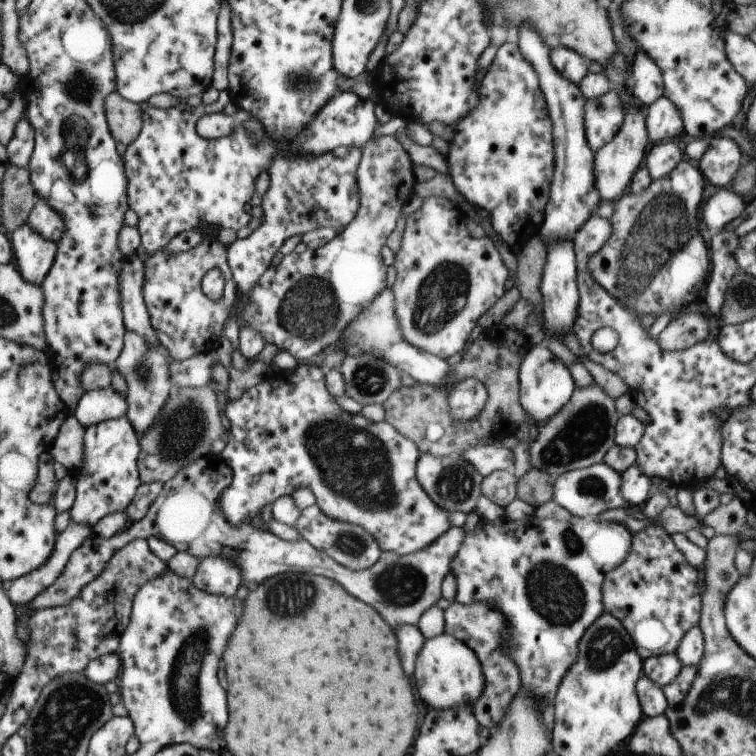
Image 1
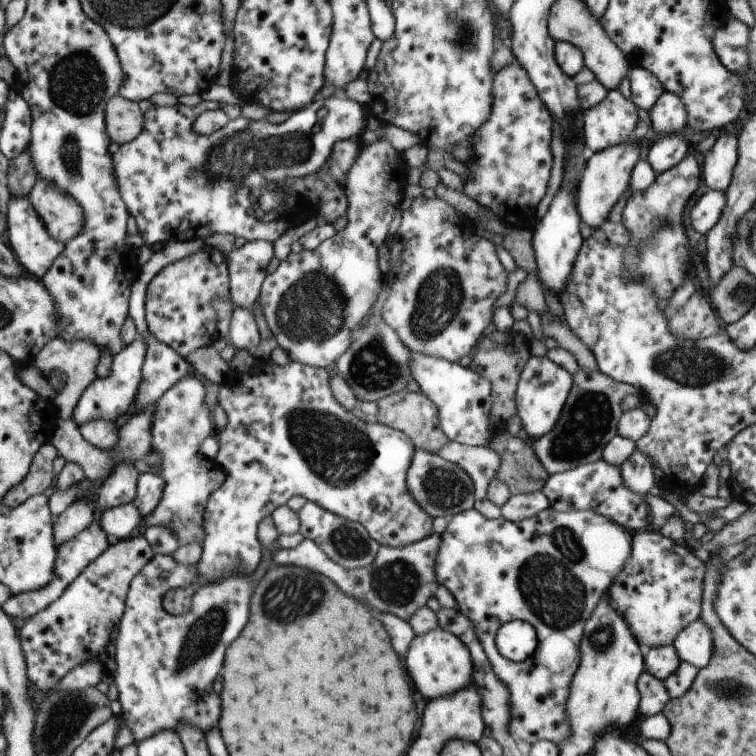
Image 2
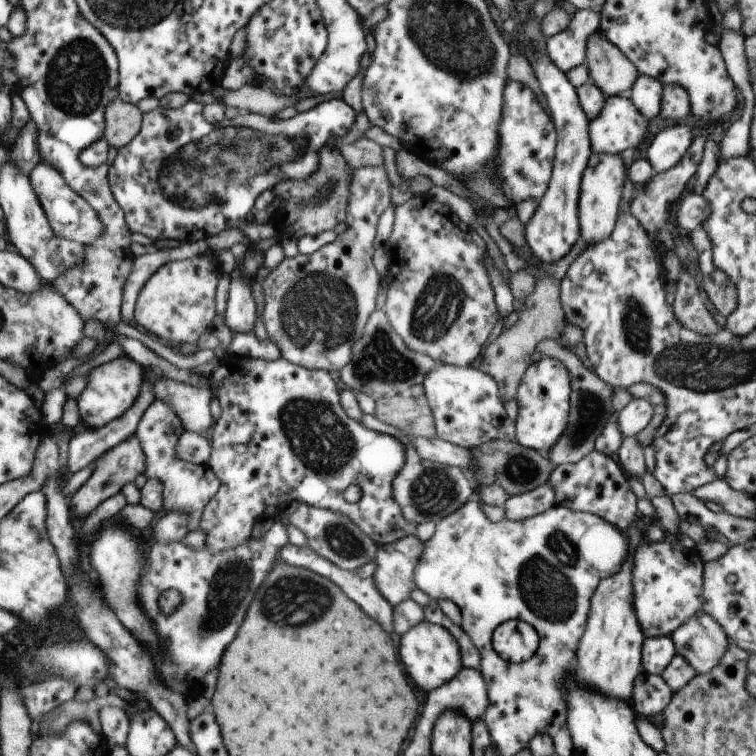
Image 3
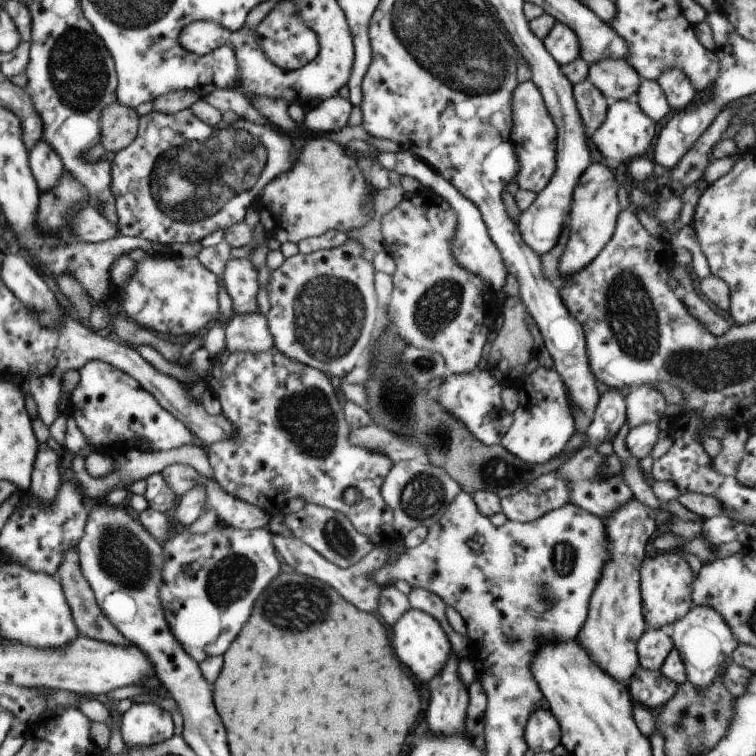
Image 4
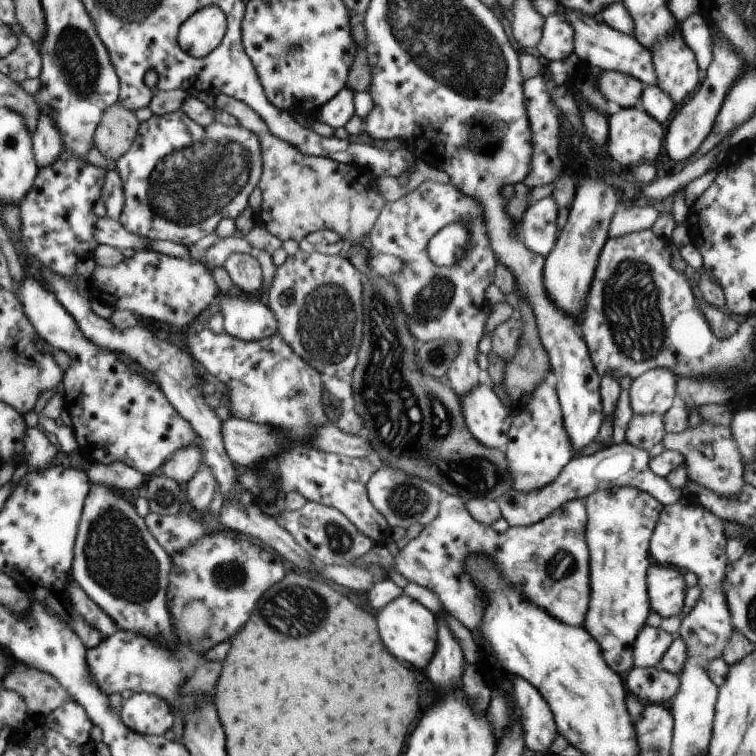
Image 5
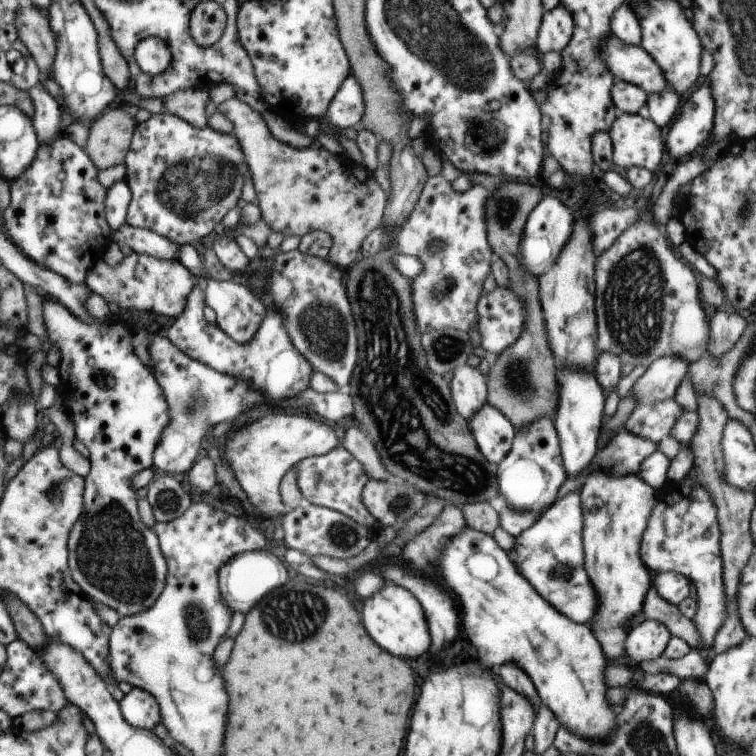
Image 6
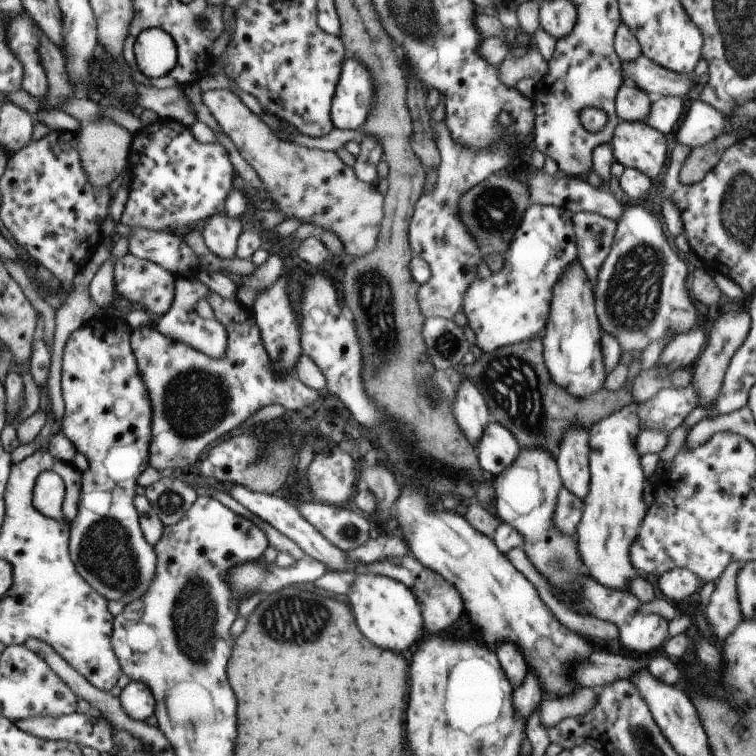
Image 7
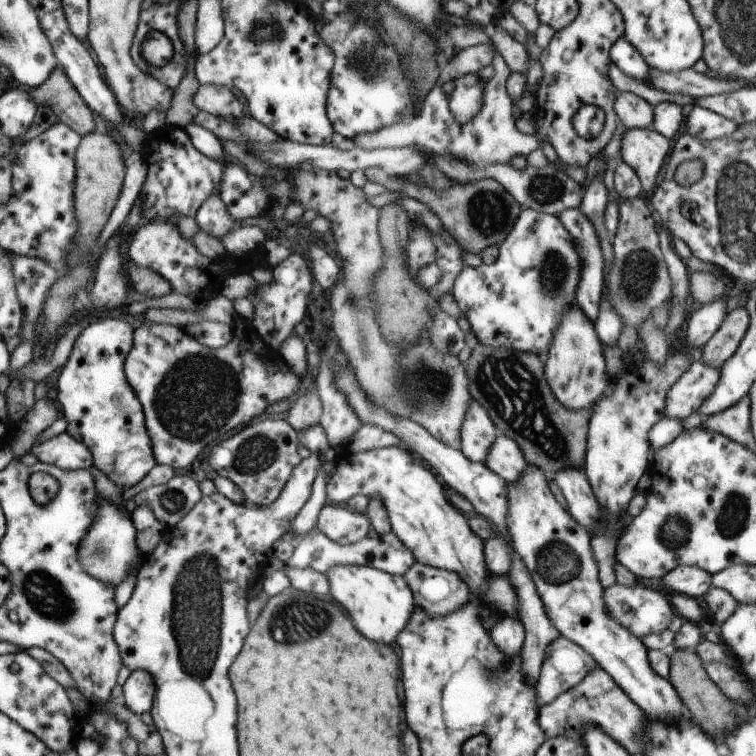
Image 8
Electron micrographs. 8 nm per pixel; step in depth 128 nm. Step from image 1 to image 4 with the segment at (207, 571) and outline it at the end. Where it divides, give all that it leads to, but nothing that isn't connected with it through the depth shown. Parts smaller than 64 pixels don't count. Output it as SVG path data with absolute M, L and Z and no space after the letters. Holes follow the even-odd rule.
M274 346L267 352L229 352L229 350L224 349L217 354L216 357L211 358L210 361L212 362L212 367L203 384L219 401L221 407L220 414L223 415L234 428L234 436L231 435L226 439L218 440L217 442L208 445L207 458L209 466L211 467L212 478L221 490L234 496L235 499L242 500L250 505L255 505L258 509L268 510L270 513L284 510L285 504L290 500L304 500L305 503L311 503L340 512L349 519L353 528L356 528L357 532L365 535L369 539L369 542L375 547L389 548L399 540L400 536L398 532L392 527L392 508L387 506L387 503L381 498L380 493L381 483L383 482L385 475L389 472L393 462L381 451L376 451L375 449L362 449L361 447L356 447L350 443L348 435L350 434L351 426L349 423L346 423L342 406L339 405L339 402L335 397L335 392L333 392L333 388L331 387L331 383L329 383L329 380L327 379L328 376L324 372L283 356ZM348 486L358 488L359 492L361 492L361 501L357 502L355 505L347 506L342 502L342 492Z

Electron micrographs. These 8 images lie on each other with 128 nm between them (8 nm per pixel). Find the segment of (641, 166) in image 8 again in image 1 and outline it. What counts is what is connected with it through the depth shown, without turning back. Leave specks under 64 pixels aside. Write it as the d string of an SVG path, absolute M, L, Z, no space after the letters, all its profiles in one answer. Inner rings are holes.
M615 91L584 99L584 135L588 147L594 153L609 142L623 122L622 102Z

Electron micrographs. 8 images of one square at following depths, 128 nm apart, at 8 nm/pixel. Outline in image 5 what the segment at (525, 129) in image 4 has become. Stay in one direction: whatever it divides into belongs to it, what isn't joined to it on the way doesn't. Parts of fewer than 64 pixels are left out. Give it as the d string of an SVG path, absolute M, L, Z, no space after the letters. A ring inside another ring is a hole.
M545 73L523 81L523 100L529 125L532 153L529 172L522 182L529 190L534 186L545 186L545 184L552 183L564 167L559 153L559 118L557 118L556 108L551 104L551 97L549 97L551 86L552 84Z

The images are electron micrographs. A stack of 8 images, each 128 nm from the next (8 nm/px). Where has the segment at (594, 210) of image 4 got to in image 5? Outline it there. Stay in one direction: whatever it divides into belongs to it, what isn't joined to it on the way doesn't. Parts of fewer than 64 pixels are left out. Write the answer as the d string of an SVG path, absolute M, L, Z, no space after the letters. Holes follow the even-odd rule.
M585 175L577 181L567 221L556 238L552 249L544 258L542 281L547 296L578 324L584 309L584 298L588 291L595 265L608 238L611 217L619 206L619 199L611 185L605 180Z

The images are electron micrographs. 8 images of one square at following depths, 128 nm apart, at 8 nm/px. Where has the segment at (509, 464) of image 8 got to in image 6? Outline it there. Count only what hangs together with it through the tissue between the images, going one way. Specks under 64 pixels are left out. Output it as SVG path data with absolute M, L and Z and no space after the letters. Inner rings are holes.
M485 402L468 420L476 448L490 463L503 460L509 452L516 428L495 407Z

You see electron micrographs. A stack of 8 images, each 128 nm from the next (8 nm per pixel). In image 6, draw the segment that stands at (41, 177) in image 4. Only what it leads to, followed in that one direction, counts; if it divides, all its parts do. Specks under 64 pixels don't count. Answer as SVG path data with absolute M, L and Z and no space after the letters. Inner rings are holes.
M37 82L27 93L31 97L34 106L31 116L32 124L39 145L48 145L53 139L61 136L61 110L58 102L49 96L45 89Z

